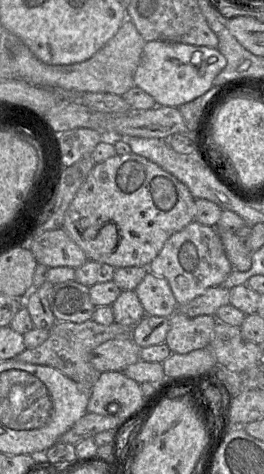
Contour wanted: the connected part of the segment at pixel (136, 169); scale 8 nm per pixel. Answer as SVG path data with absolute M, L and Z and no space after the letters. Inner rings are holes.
M115 155L95 164L70 203L62 228L84 251L88 260L114 268L148 267L165 242L195 217L195 198L188 187L157 164L140 155Z

